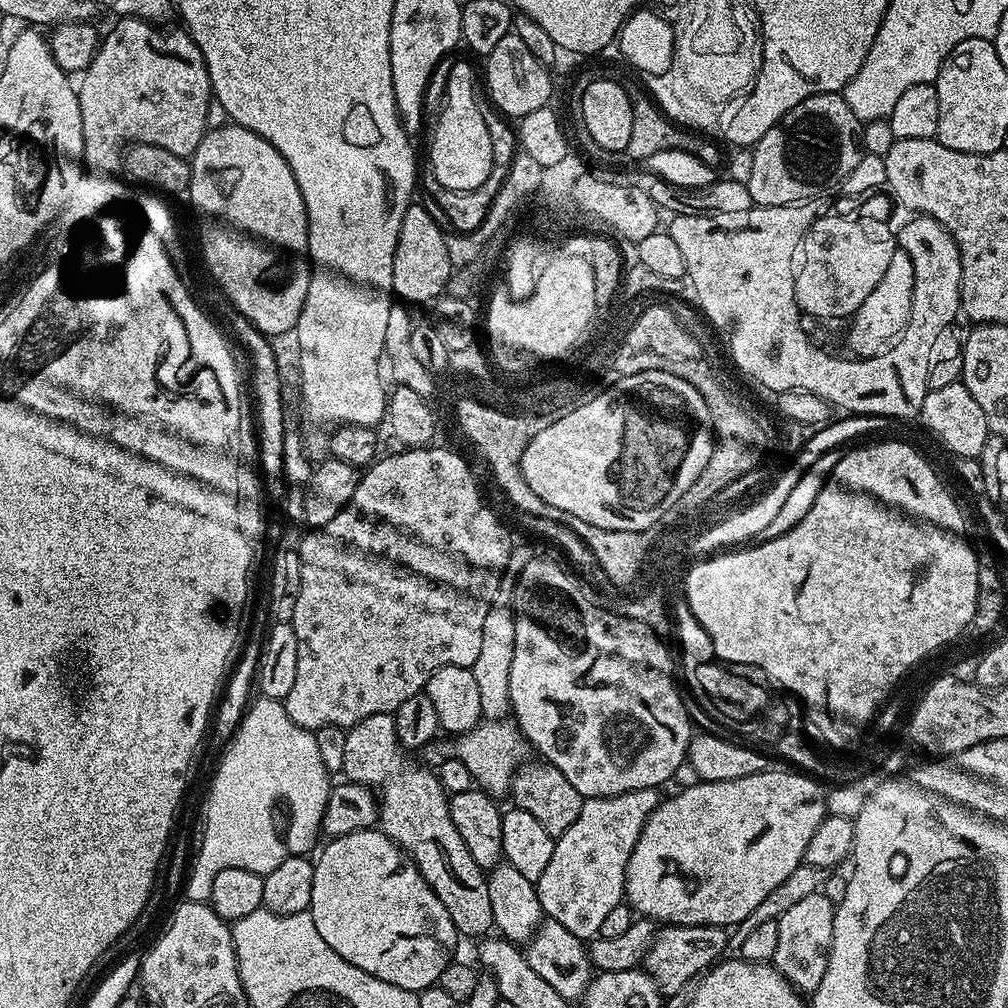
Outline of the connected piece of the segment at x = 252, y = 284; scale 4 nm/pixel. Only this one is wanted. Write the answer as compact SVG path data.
M231 122L215 128L204 133L198 150L190 158L192 177L186 196L192 199L195 215L204 215L206 262L212 264L214 270L211 279L258 331L276 338L295 329L312 277L308 259L308 215L302 190L298 190L298 182L294 182L286 158L282 158L266 138Z

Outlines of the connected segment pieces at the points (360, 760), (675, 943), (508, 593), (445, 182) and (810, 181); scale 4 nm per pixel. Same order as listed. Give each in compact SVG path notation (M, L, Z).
M383 712L370 714L370 718L362 718L362 722L347 729L346 755L342 762L343 775L353 784L367 784L369 788L378 790L379 831L384 832L395 844L400 845L416 863L416 868L422 874L422 878L426 878L434 894L438 894L442 906L446 906L457 933L461 937L487 937L493 931L494 925L485 869L479 868L474 858L470 858L470 850L466 850L466 842L462 842L462 838L458 835L454 821L450 818L449 795L438 782L435 771L431 767L423 768L420 764L412 764L411 758L400 749L400 736L396 733L396 724L398 720L393 713Z
M673 924L661 927L643 958L643 967L648 975L656 979L656 985L665 997L675 997L683 993L688 983L691 985L697 977L708 972L729 951L729 933L728 928L719 928L713 924Z
M517 543L513 547L498 590L492 599L490 610L486 610L486 623L482 626L482 646L478 653L478 659L474 661L471 669L474 679L478 682L478 694L482 698L484 716L488 718L504 718L510 712L510 662L514 662L512 595L516 589L516 580L533 558L534 552L530 545Z
M460 60L457 62L456 65L453 66L452 69L448 72L448 81L444 84L444 109L440 112L440 117L436 120L436 125L432 128L432 145L428 148L428 164L427 167L430 169L432 174L435 178L438 178L438 181L442 182L442 186L446 186L448 190L452 191L460 191L460 192L466 192L466 191L474 191L478 189L478 186L482 185L482 182L486 180L486 178L489 177L490 172L493 168L492 163L492 151L490 150L490 130L486 130L486 122L482 119L482 104L481 101L476 101L476 80L478 84L478 76L476 73L476 76L474 73L472 73L472 68L470 65L467 64L466 61Z
M823 92L798 102L782 123L774 125L751 149L752 165L748 189L753 205L773 208L812 202L832 183L843 182L858 166L862 155L862 122L850 110L843 95Z

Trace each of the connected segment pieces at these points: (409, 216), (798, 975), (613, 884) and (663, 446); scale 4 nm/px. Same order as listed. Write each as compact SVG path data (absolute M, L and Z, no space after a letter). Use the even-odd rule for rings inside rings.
M419 202L409 204L406 214L402 218L398 246L394 250L393 293L409 305L428 303L431 305L445 295L447 288L444 287L447 286L448 279L452 275L454 275L454 269L448 253L446 232L440 229L439 222Z
M816 891L795 903L776 920L778 926L778 946L774 950L771 963L785 976L793 988L801 994L811 994L818 990L822 974L830 958L830 945L834 938L834 918L836 905L826 898L823 891Z
M655 788L585 799L582 814L578 814L578 819L566 830L566 834L555 837L554 854L550 854L546 870L542 870L542 878L534 882L541 910L547 919L562 922L562 926L566 926L570 934L585 942L599 937L602 921L610 915L614 906L618 906L625 899L624 879L630 854L646 826L649 814L657 808L661 799L661 793Z
M650 369L648 372L622 378L604 392L598 393L592 400L586 401L584 405L568 408L565 413L565 416L560 416L557 420L549 419L546 428L526 446L521 458L521 472L530 489L534 490L542 501L558 507L564 515L573 515L583 522L590 522L591 525L600 526L605 530L634 531L652 525L652 520L657 520L660 512L666 511L668 504L674 503L676 496L680 496L680 492L684 492L688 484L692 484L692 476L696 476L696 472L704 468L704 460L708 460L708 437L713 433L712 411L708 409L708 403L703 400L698 389L677 374L666 373L661 369Z

